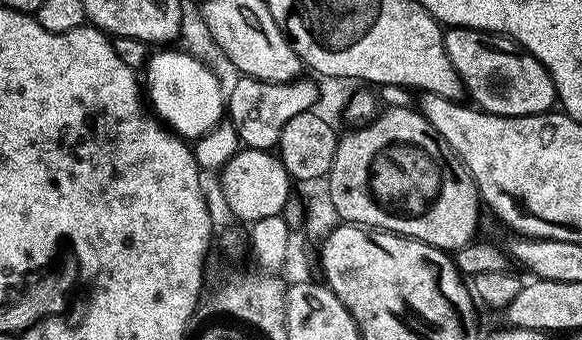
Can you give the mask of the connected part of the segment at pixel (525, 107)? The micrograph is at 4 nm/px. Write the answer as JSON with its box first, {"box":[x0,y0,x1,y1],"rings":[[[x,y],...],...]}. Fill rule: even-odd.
{"box":[443,26,556,118],"rings":[[[452,26],[444,33],[443,43],[457,76],[463,82],[466,97],[486,114],[510,118],[545,114],[556,105],[555,85],[547,69],[507,35]]]}

